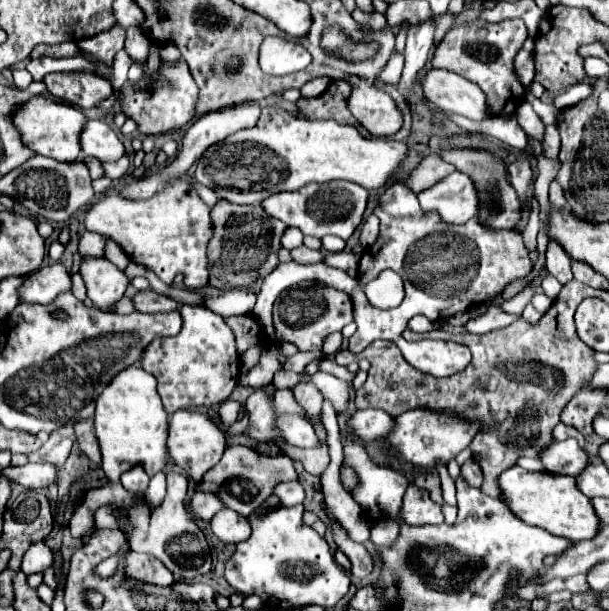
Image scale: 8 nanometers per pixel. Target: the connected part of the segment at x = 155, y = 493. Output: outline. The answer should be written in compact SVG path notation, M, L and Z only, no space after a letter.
M163 471L154 475L145 493L145 500L152 507L160 505L166 495L166 474Z

